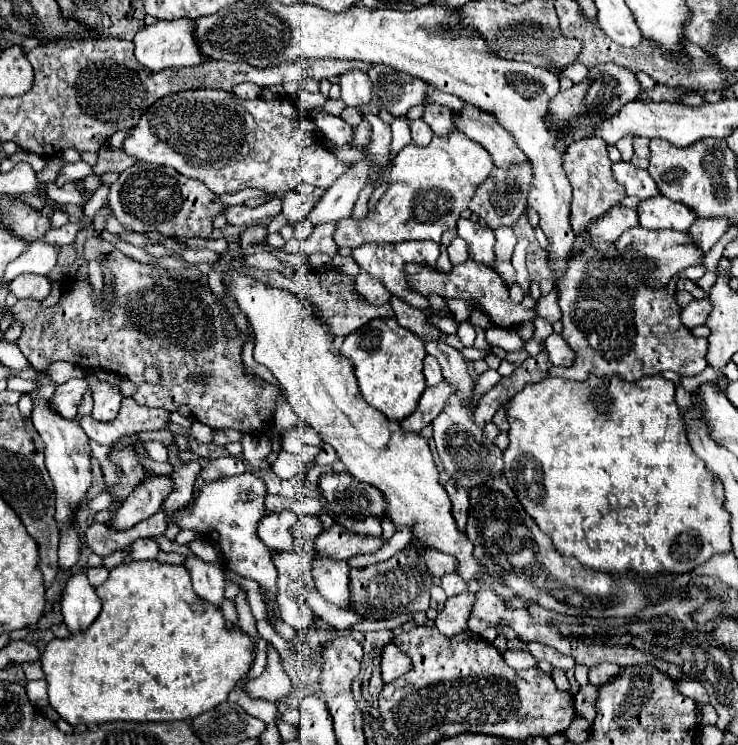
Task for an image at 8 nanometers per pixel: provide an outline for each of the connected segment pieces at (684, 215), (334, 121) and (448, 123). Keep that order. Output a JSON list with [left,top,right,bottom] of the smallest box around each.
[[636,195,696,231],[310,109,354,147],[422,103,454,137]]

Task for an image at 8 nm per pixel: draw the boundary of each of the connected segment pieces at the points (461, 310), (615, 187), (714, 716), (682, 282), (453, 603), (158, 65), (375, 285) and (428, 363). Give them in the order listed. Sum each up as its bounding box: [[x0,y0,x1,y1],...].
[[446,299,472,321],[562,159,626,233],[696,703,718,725],[676,279,706,299],[434,591,474,637],[134,19,204,71],[356,271,392,305],[424,355,444,385]]

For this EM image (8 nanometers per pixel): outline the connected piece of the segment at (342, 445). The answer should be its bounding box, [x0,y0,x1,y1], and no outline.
[222,249,486,585]

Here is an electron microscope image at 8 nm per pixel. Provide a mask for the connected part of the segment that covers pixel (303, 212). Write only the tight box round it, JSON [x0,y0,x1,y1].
[282,191,320,223]

